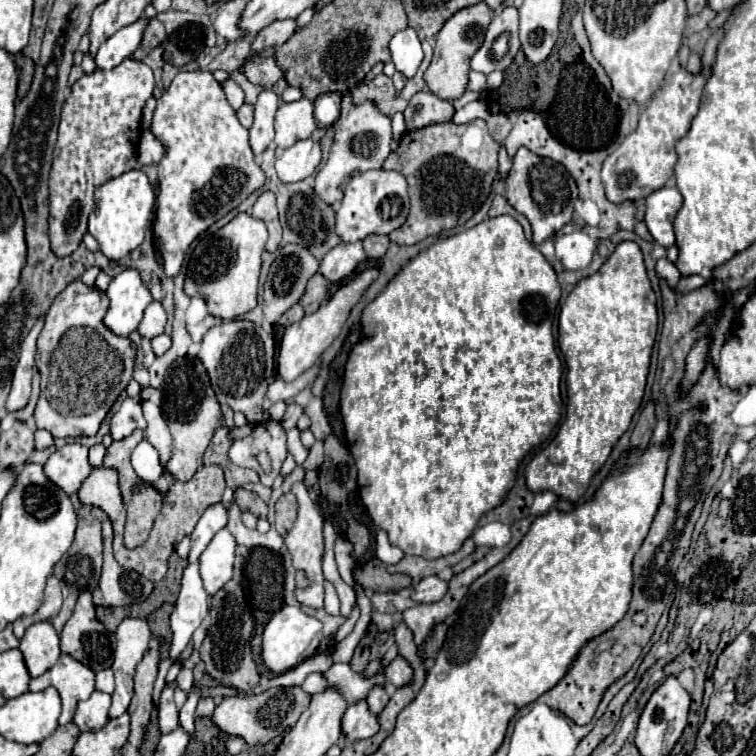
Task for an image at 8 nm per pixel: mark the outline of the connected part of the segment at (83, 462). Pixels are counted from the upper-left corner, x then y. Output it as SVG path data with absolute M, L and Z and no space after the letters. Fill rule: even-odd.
M65 444L63 448L55 450L43 466L45 476L65 494L77 492L91 470L93 468L87 460L87 446L83 444Z

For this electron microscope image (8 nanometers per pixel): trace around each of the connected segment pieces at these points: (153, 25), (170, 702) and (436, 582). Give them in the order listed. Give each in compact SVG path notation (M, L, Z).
M147 18L147 28L143 32L143 38L141 38L141 44L139 48L133 52L133 58L135 60L143 60L157 44L161 44L165 40L165 28L163 24L157 20L157 18Z
M167 682L163 692L161 692L161 698L159 698L159 728L161 728L163 734L175 730L177 724L179 724L175 700L173 700L175 688L177 688L175 682Z
M427 576L419 584L413 586L411 600L421 602L421 604L431 604L431 602L441 600L445 596L445 592L447 592L447 582L443 582L437 576Z

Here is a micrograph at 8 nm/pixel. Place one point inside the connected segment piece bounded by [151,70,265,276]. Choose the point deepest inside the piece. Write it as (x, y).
(208, 169)

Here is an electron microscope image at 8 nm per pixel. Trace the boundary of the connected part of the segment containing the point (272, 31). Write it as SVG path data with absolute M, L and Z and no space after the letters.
M277 20L275 24L271 24L271 28L265 28L263 32L259 32L259 36L251 42L249 58L261 56L263 50L287 42L293 32L295 32L295 20Z

